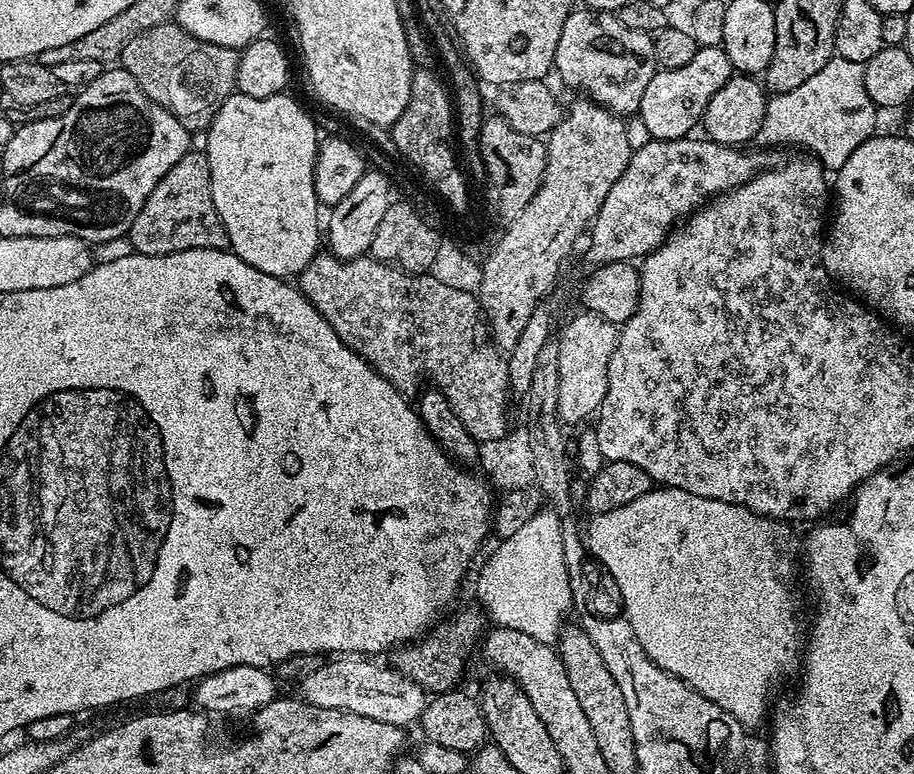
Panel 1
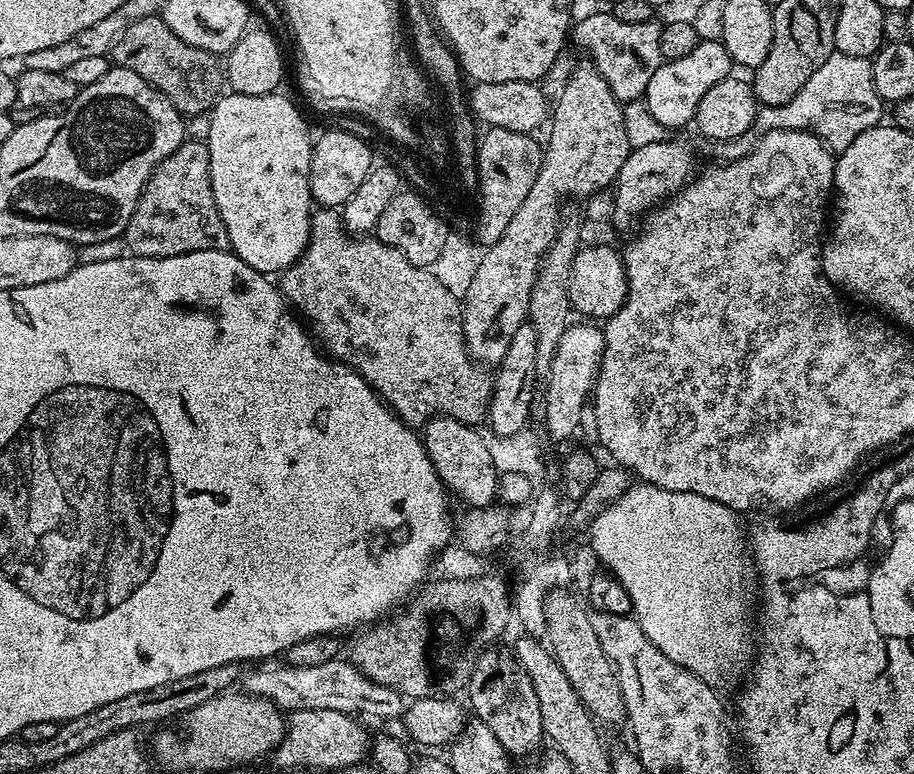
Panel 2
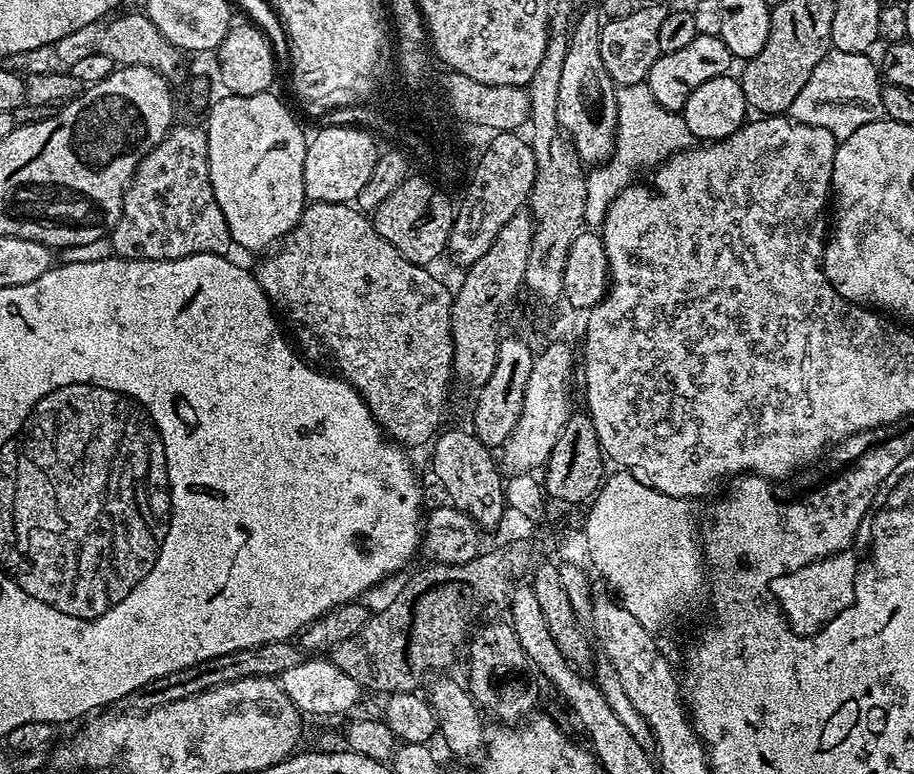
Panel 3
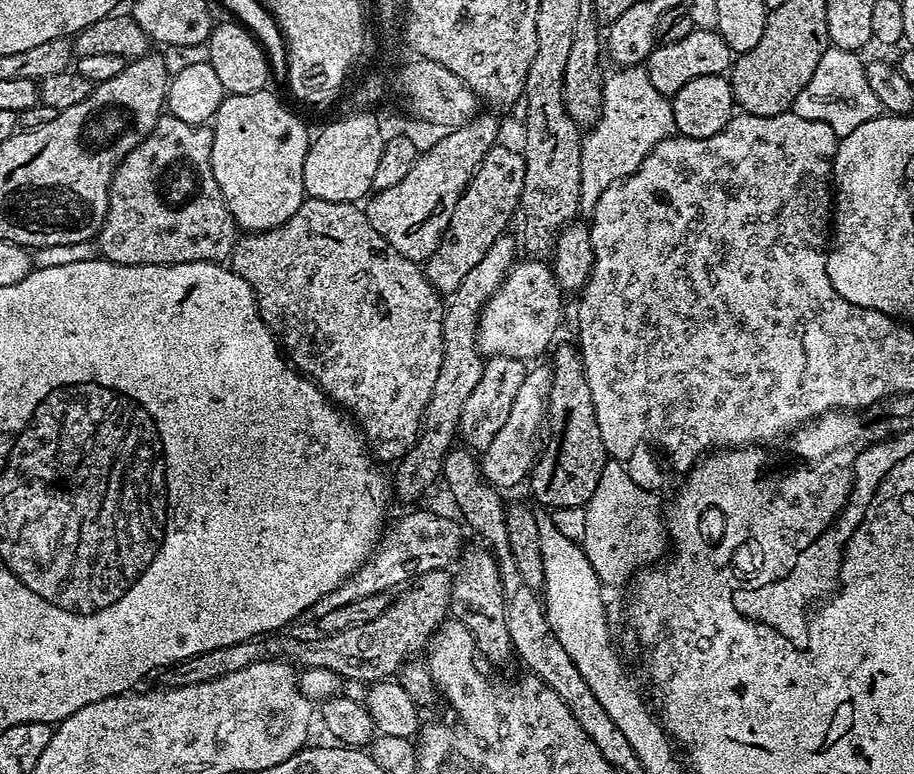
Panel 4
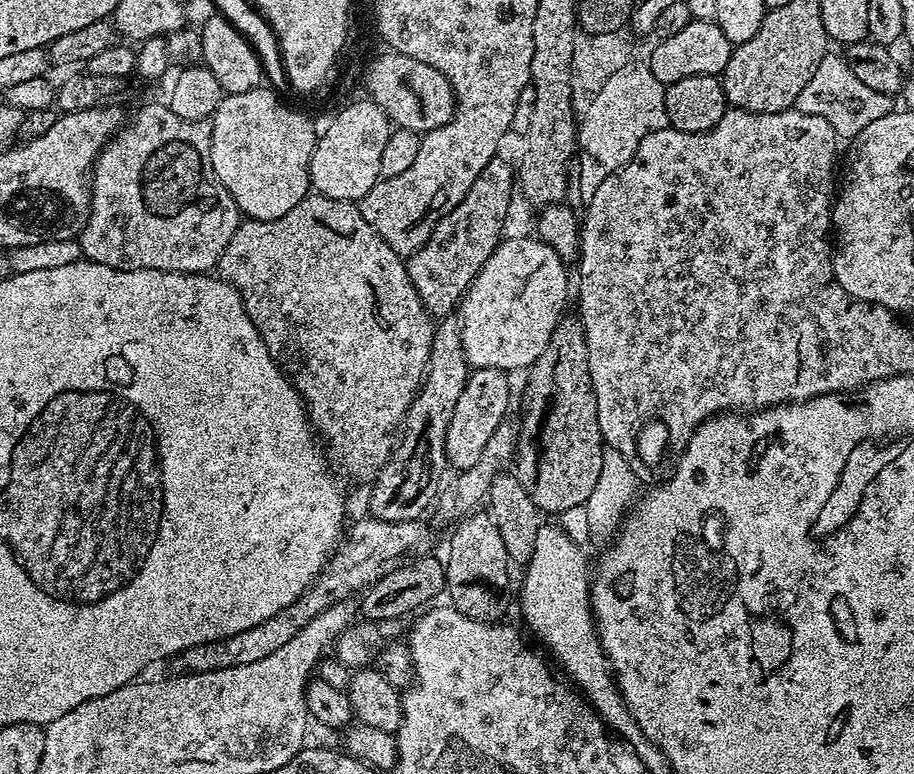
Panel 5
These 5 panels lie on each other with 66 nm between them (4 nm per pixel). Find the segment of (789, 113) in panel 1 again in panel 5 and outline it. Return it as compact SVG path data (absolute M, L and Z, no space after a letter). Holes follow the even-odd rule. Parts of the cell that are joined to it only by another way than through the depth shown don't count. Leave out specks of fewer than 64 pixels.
M829 54L822 58L822 62L818 62L814 78L810 78L810 82L806 82L802 89L802 94L798 94L795 107L806 114L826 118L826 122L830 122L830 126L836 131L837 137L851 138L866 130L870 122L893 111L894 104L889 97L883 96L878 90L870 90L866 82L861 82L843 55Z

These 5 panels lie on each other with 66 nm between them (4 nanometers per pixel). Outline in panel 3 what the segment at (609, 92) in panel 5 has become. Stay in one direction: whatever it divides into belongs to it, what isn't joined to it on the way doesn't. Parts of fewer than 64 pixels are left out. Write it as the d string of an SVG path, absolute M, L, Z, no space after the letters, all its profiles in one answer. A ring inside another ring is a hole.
M648 84L621 85L616 92L618 122L616 123L615 149L608 161L593 167L587 173L584 224L592 230L603 227L606 210L610 202L624 188L633 183L634 174L642 166L657 165L675 152L681 152L695 145L696 139L690 133L681 113L670 112L661 106Z

